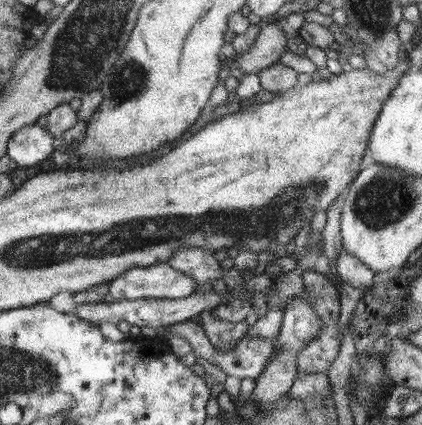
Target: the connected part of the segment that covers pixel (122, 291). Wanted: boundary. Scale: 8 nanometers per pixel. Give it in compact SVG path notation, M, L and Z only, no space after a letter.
M164 262L149 267L132 267L110 282L110 294L115 301L137 298L175 299L192 294L197 290L197 285L190 276Z

